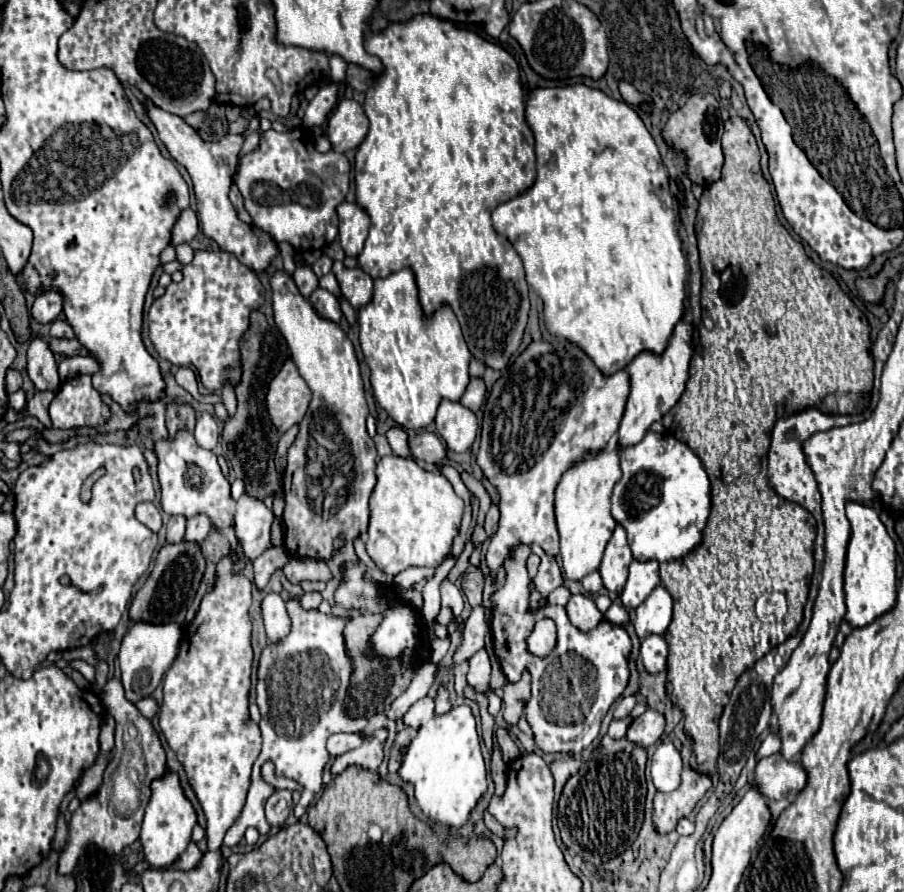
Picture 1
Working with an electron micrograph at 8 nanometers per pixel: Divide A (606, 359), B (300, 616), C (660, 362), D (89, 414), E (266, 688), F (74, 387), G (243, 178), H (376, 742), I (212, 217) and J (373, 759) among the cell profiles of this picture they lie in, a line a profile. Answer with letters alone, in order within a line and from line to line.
A
B E
C
D F
G
H J
I

